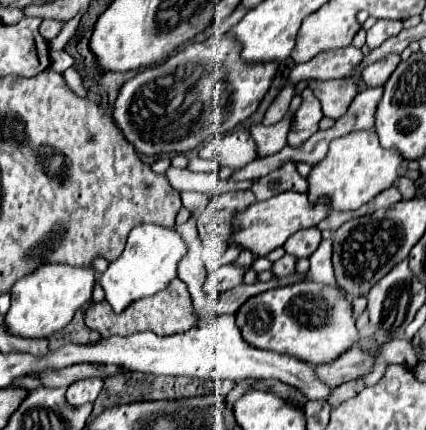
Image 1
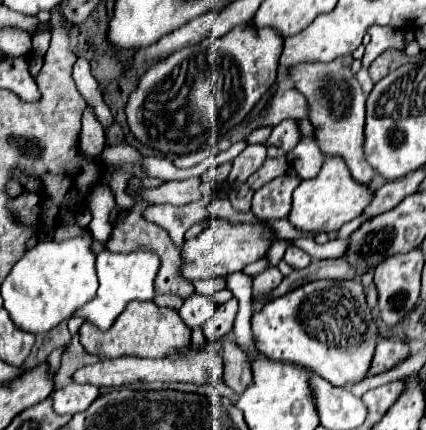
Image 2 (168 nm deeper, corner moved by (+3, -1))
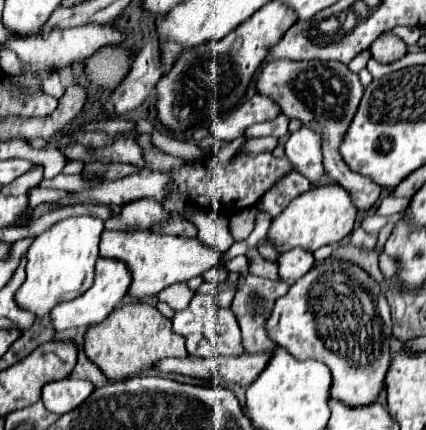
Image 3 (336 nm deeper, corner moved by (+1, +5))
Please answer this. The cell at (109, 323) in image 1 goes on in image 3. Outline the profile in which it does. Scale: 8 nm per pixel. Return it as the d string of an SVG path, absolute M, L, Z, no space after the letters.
M131 302L109 314L105 322L91 326L85 334L83 352L85 356L105 374L109 382L119 382L129 376L137 376L145 370L151 370L159 360L163 358L185 358L185 338L179 334L173 334L169 330L169 318L159 314L157 308L143 304L143 302Z

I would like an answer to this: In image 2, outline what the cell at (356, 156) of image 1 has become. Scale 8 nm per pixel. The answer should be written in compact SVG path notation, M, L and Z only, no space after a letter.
M327 156L319 174L309 180L301 180L301 184L293 192L293 208L289 212L291 224L295 224L301 230L307 232L335 232L345 222L357 218L365 206L369 206L373 200L373 190L369 184L357 182L345 160L341 156Z

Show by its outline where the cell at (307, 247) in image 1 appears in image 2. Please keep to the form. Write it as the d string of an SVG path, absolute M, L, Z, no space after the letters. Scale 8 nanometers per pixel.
M289 246L285 252L285 262L291 264L293 268L305 268L311 262L311 256L297 246Z

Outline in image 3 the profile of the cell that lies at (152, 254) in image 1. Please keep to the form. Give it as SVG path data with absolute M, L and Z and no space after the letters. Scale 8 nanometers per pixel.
M99 258L97 264L95 264L95 280L93 280L93 286L85 294L81 294L79 298L75 298L73 302L61 302L61 304L57 304L49 312L53 330L55 332L61 332L61 330L79 328L79 326L95 326L95 324L101 324L113 312L113 308L125 298L125 294L129 290L129 282L131 282L129 270L125 270L125 264L123 262L113 262L109 258Z

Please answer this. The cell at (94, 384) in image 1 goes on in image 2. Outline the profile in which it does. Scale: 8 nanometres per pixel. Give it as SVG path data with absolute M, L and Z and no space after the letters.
M75 384L57 390L51 394L53 408L59 414L77 414L91 406L91 402L99 396L99 388L93 384Z

